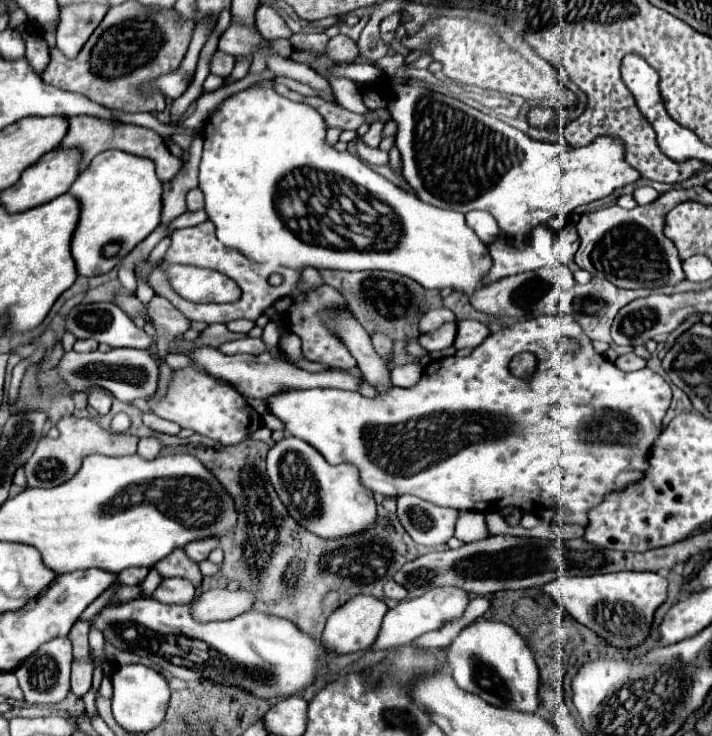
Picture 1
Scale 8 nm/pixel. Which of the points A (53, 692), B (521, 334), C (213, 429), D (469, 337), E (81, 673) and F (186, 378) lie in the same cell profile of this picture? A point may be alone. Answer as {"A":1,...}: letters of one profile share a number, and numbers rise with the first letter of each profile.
{"A":1,"B":2,"C":3,"D":4,"E":5,"F":3}

